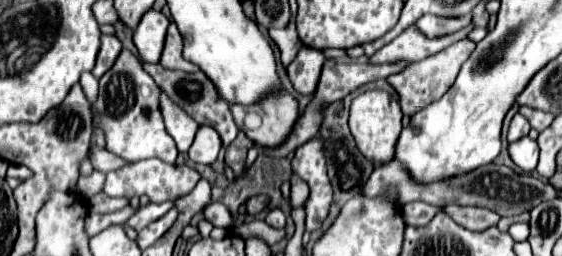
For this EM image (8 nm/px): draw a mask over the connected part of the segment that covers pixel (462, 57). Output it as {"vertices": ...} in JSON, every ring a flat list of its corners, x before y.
{"vertices":[[461,40,457,44,451,44,447,46,445,50,437,52,435,56,429,56,427,60,419,62,419,64,413,64,413,68,407,68,399,74,393,74,387,78,387,82,395,88,395,92,399,94,399,106,403,110,405,116,413,116,415,112,423,110,427,104,439,100,449,88,451,84,455,82,463,62,471,56,471,52,475,50,475,44,469,42,469,40]]}

